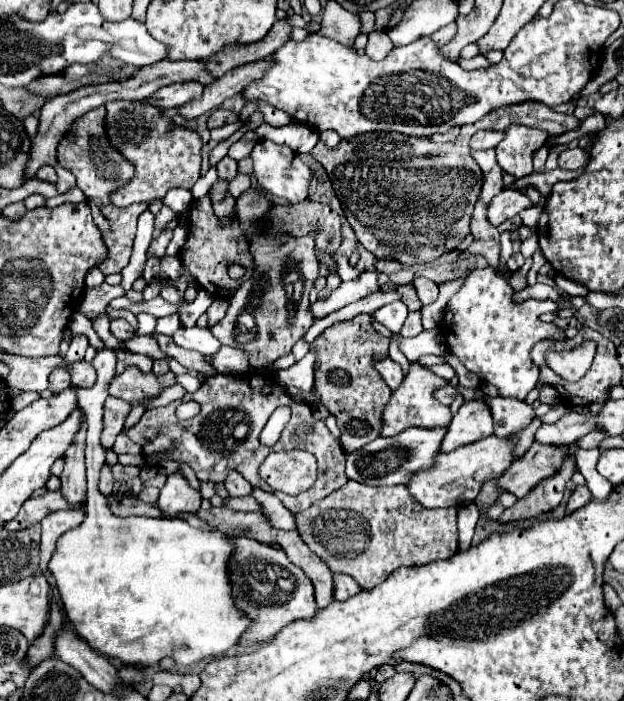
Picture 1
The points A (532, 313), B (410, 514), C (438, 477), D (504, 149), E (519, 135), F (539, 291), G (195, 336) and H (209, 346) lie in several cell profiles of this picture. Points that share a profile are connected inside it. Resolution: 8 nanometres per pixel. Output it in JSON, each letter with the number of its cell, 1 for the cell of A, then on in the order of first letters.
{"A":1,"B":2,"C":3,"D":4,"E":4,"F":5,"G":6,"H":6}

